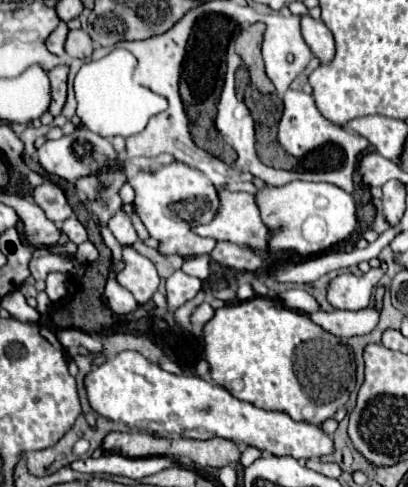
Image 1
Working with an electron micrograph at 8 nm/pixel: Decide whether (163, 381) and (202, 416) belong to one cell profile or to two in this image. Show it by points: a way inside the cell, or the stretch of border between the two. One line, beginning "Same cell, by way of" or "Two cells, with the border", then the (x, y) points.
Same cell, by way of (180, 404)

